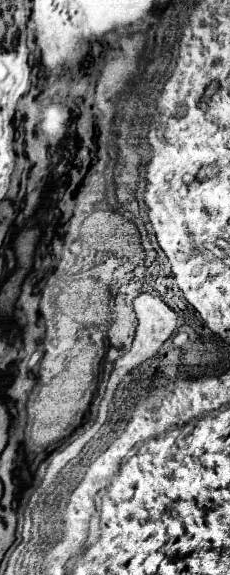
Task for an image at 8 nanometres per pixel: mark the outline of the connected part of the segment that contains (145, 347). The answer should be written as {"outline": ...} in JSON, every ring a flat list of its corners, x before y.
{"outline":[[142,293,134,299,134,311,136,311,136,317,138,317,138,329,136,329,136,337,134,337,134,343,132,343,132,349,120,357,116,363,114,363,114,371,112,371,112,377,108,381,108,391,106,391,106,399,104,399,104,407,110,405,112,401,112,395,114,391,118,389,118,385,122,383,122,379,136,367,140,367,146,359,154,357,160,347,164,345,164,341,174,333,174,329,178,327,178,317,176,313,160,299,160,297,154,297,154,295,148,295,148,293]]}

